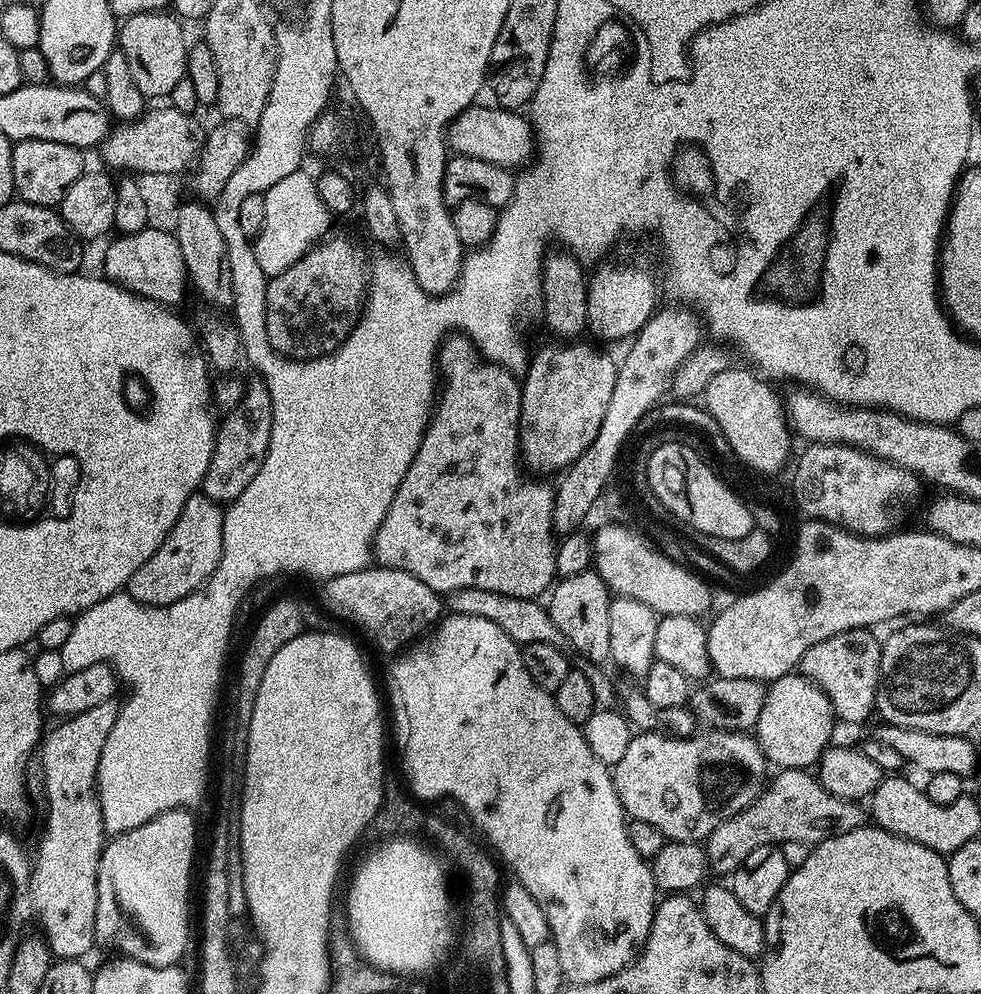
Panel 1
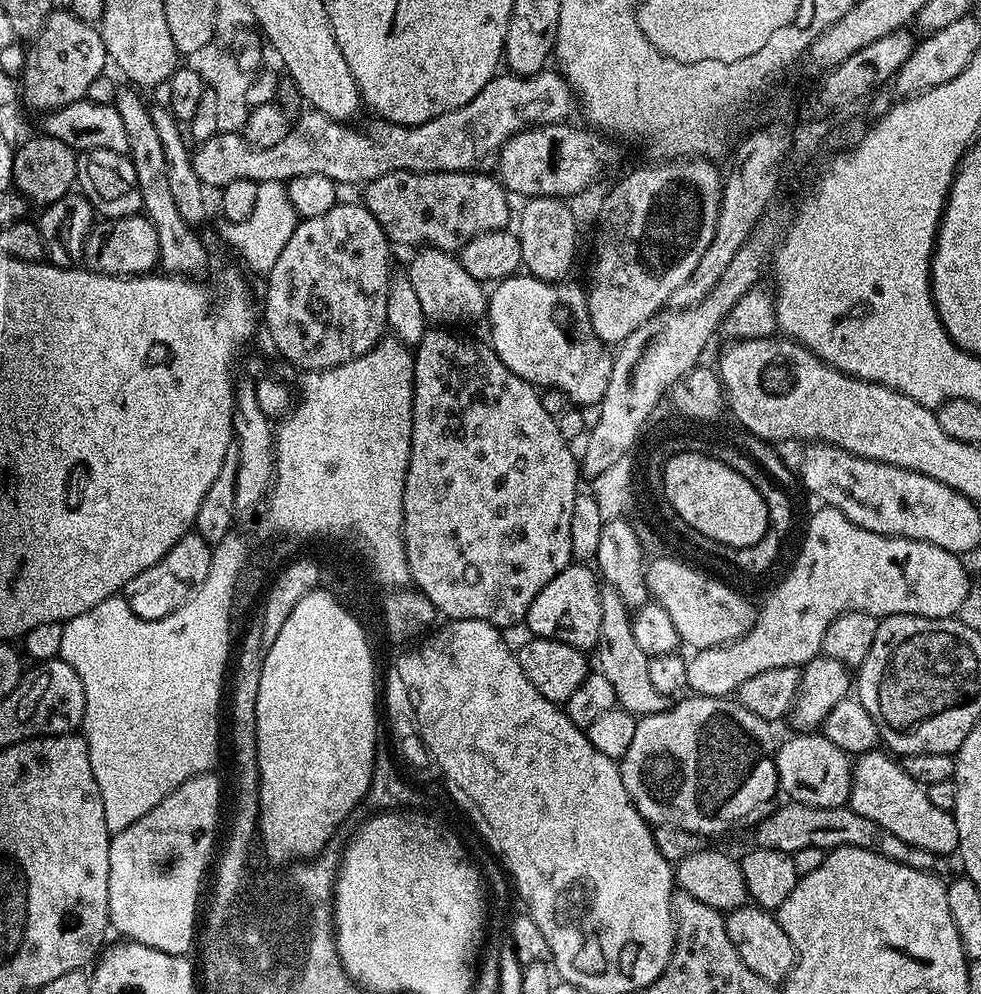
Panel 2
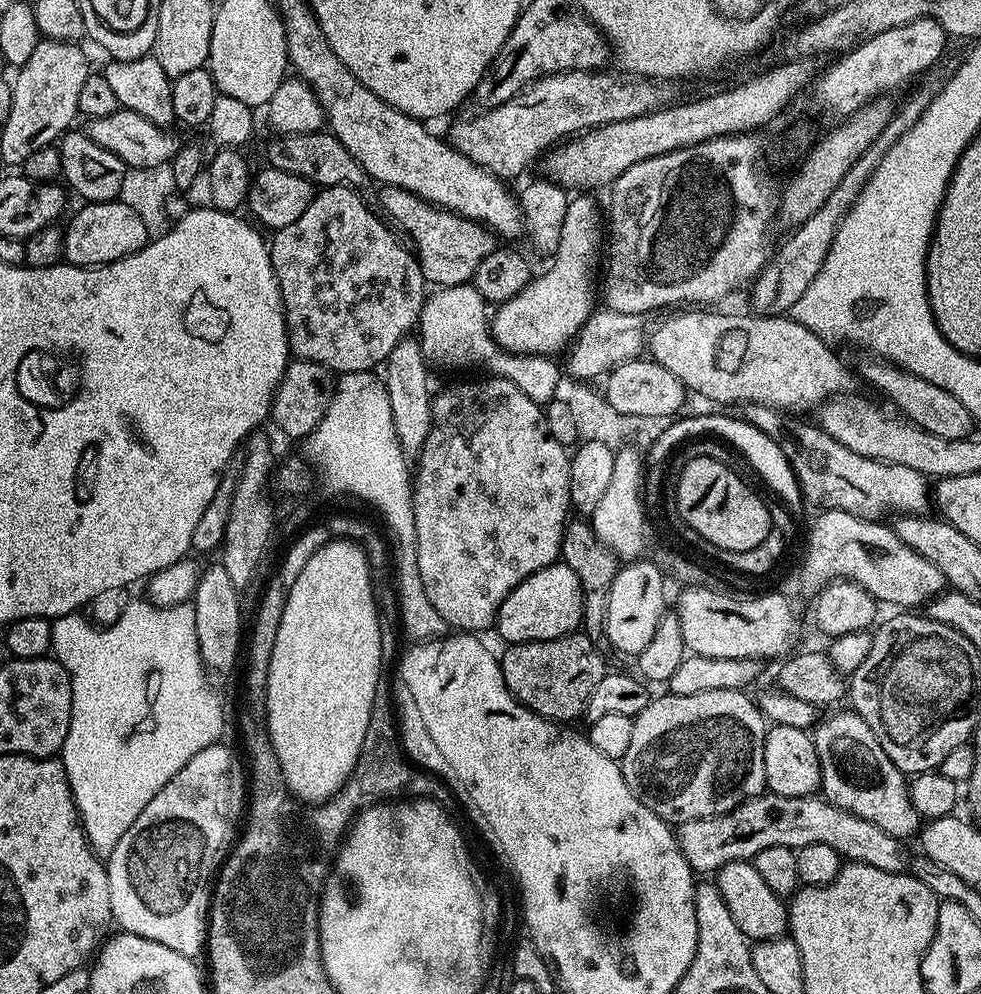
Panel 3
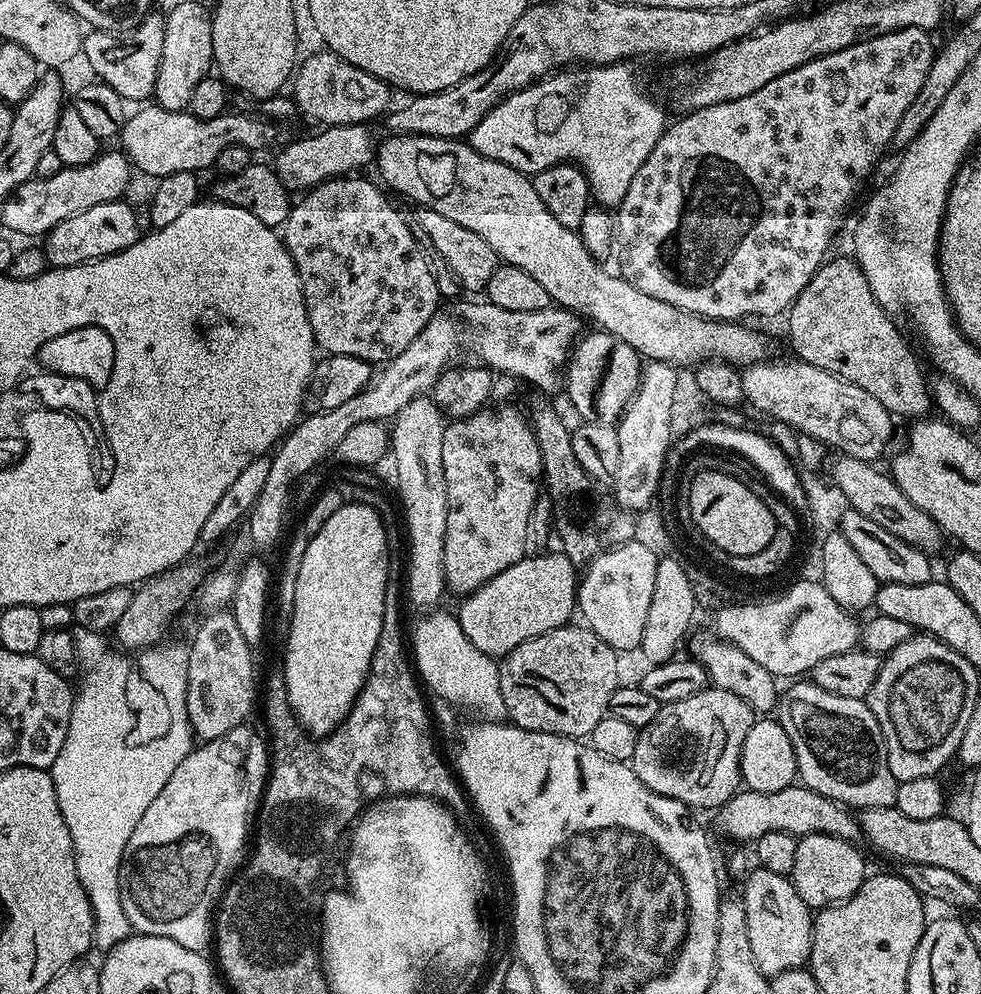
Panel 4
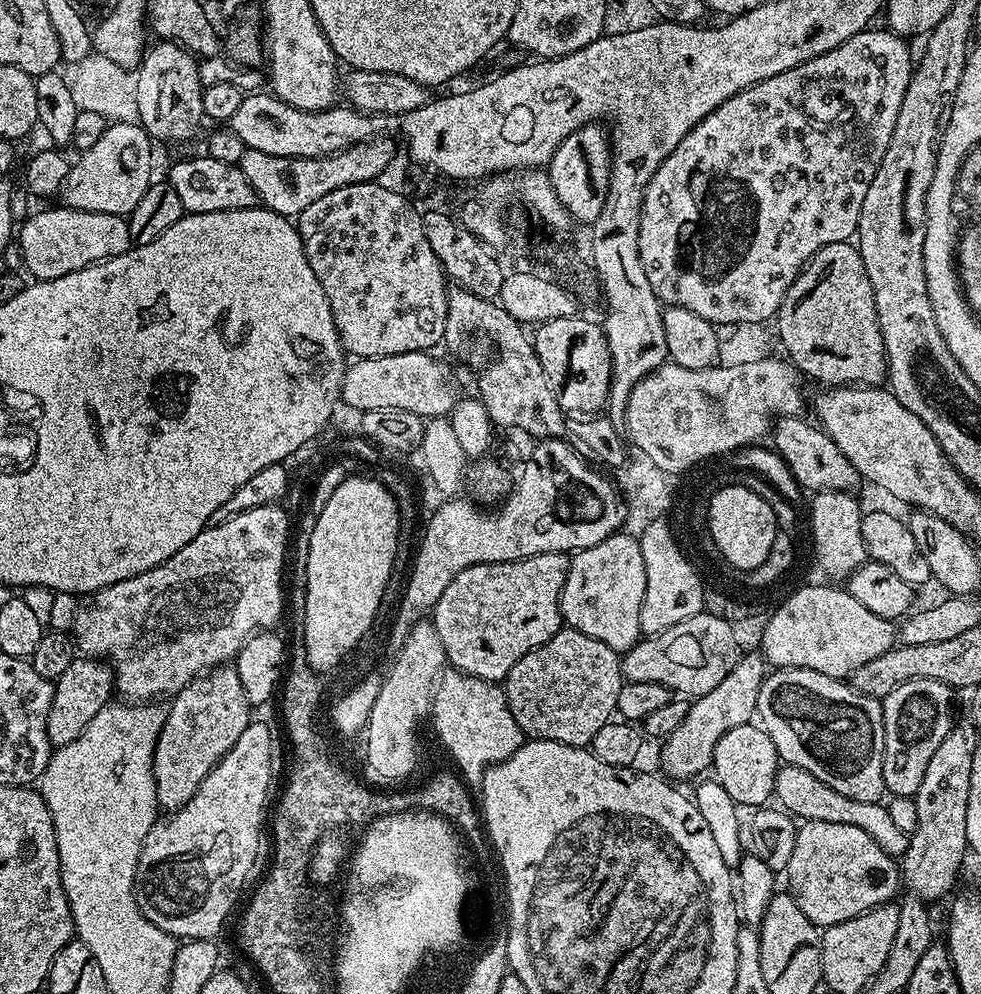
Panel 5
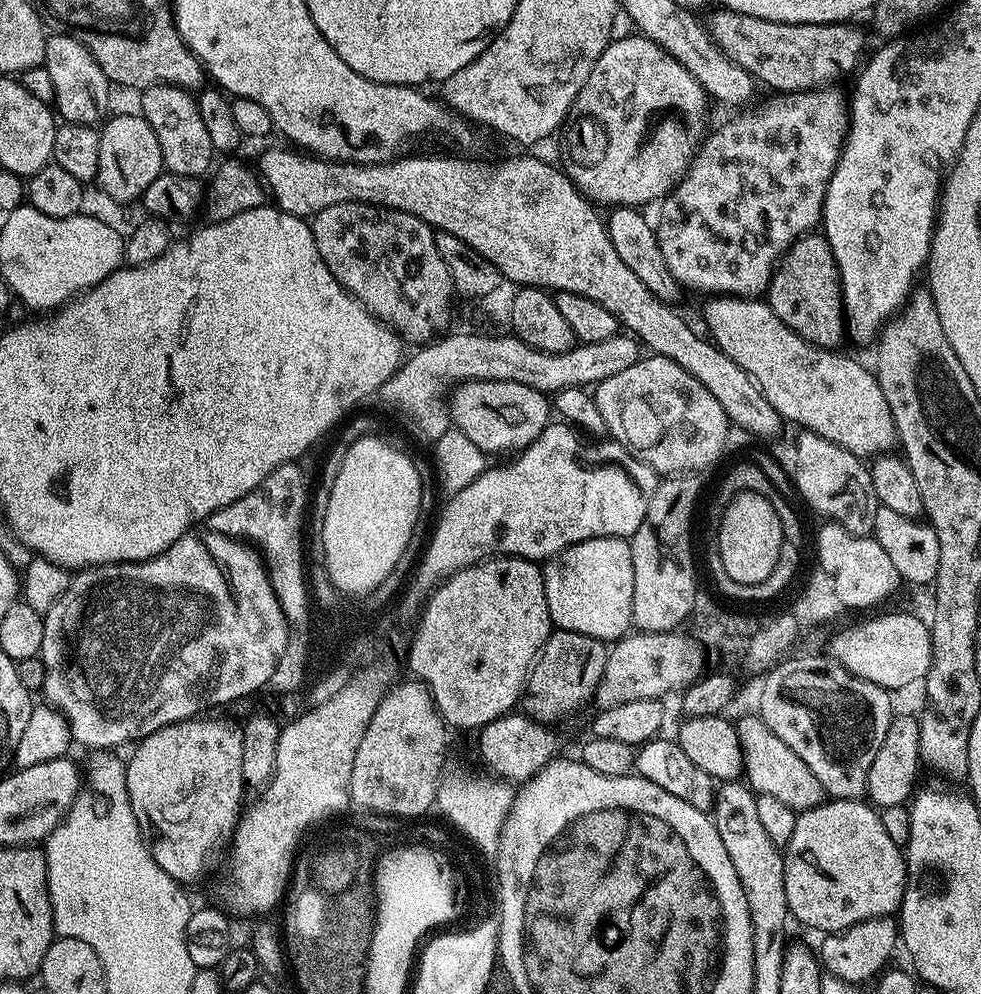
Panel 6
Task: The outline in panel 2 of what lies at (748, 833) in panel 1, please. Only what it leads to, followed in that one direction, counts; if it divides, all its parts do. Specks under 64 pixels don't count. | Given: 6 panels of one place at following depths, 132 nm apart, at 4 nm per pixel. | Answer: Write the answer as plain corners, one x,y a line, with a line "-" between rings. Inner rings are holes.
784,802
777,812
769,811
760,825
757,823
757,848
773,848
789,854
798,850
806,850
806,846
818,846
825,850
858,846
871,852
882,854
882,858
890,858
894,862
902,862
914,870
944,874
948,868
948,860
943,856
935,856
930,850
922,850
918,846
910,846
910,842
902,842
902,838
890,834
890,830
882,830
878,822
870,822
870,818
862,818
850,806
842,808
815,808
795,802

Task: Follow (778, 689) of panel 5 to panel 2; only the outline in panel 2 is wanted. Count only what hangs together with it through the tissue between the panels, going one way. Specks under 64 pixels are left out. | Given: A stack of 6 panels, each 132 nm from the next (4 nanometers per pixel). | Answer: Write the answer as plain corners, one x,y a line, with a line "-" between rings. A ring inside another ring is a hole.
873,750
855,757
848,804
855,812
862,814
862,818
878,822
882,830
890,830
890,834
902,838
902,842
910,842
910,846
918,846
943,857
958,849
956,817
951,812
933,806
927,787
910,778
902,764
883,751

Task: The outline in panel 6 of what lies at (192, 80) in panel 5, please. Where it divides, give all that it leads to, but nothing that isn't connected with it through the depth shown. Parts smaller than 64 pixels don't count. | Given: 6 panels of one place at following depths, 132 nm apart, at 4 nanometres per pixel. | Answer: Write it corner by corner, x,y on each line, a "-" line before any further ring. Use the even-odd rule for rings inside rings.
169,82
149,84
143,89
141,96
144,97
140,100
139,111
158,138
164,168
176,176
198,178
202,176
202,172
207,173
213,167
214,153
206,125
202,122
202,114
196,105
197,97
189,89
180,88
179,85

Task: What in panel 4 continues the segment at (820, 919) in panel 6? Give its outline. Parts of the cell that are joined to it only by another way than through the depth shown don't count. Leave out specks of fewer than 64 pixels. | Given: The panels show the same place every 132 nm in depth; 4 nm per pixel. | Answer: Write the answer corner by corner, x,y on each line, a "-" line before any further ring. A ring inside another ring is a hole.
809,834
799,837
796,845
798,850
794,854
794,870
790,879
802,902
806,902
813,910
841,904
846,898
853,896
866,879
864,856
851,840
826,834

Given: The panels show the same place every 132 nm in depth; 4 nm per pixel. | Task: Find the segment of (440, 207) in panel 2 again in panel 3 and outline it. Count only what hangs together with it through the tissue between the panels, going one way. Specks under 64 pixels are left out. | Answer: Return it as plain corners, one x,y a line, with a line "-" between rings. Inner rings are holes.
386,184
380,188
380,196
384,207
383,215
393,225
401,224
408,231
407,239
416,243
414,252
425,281
436,288
453,288
469,283
478,266
482,266
482,258
494,254
498,246
496,233
485,224
456,212
448,212
445,208
423,200
421,196
415,196
410,190

